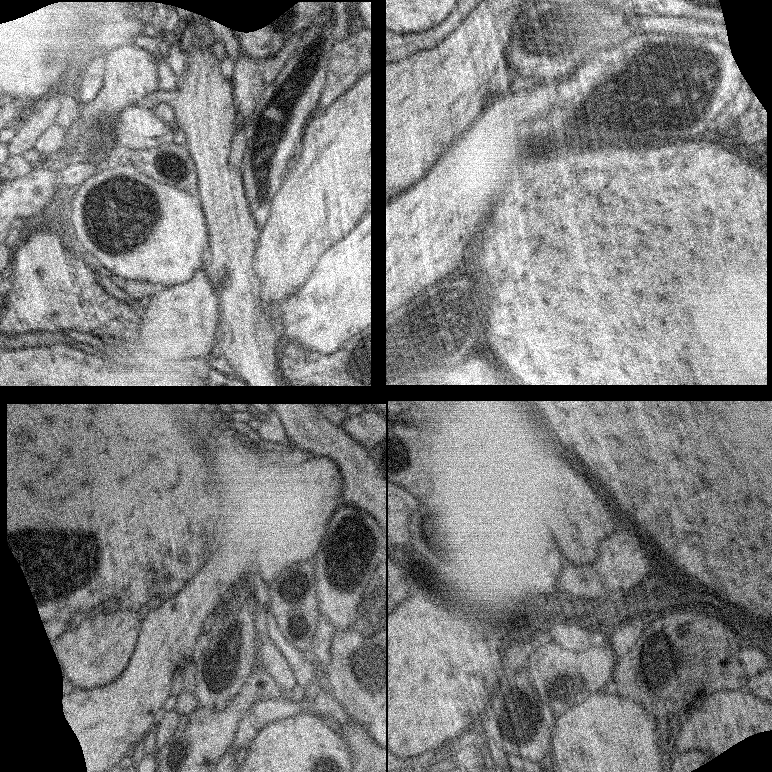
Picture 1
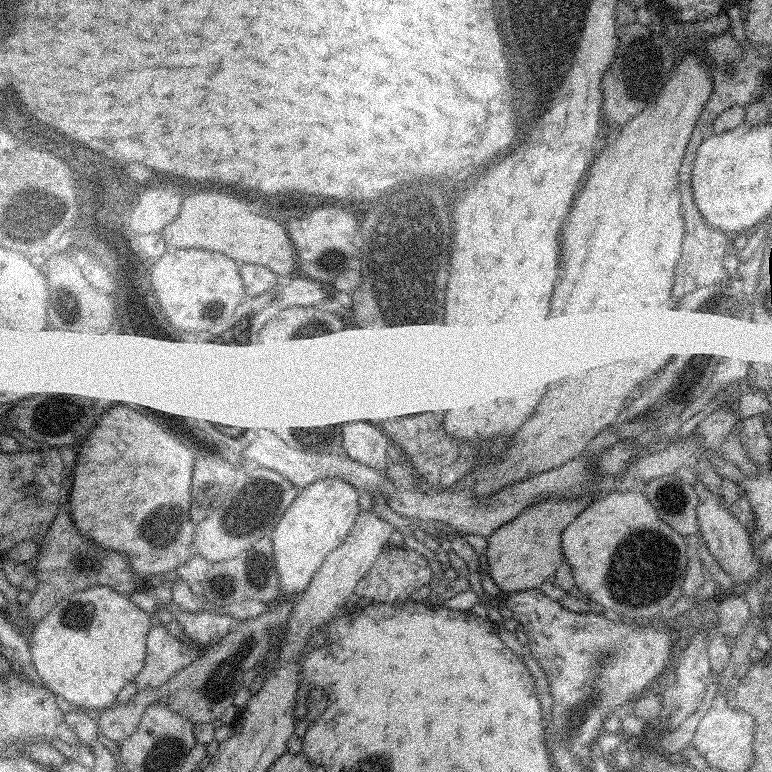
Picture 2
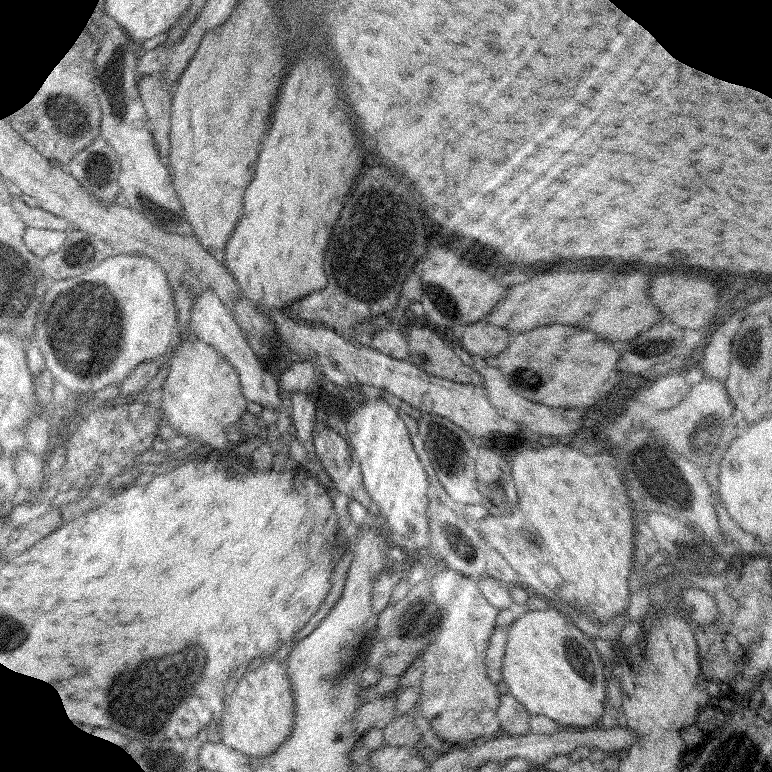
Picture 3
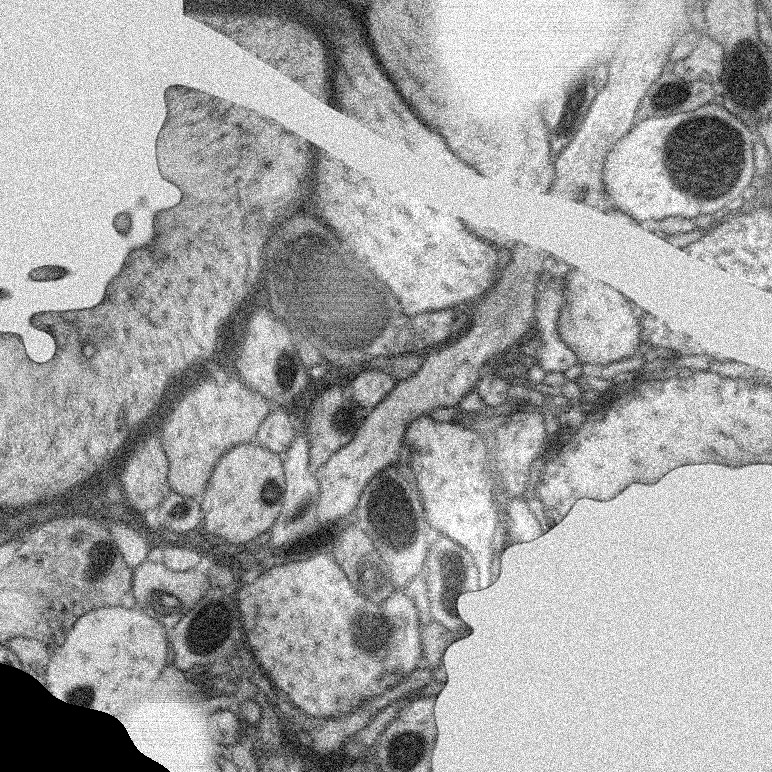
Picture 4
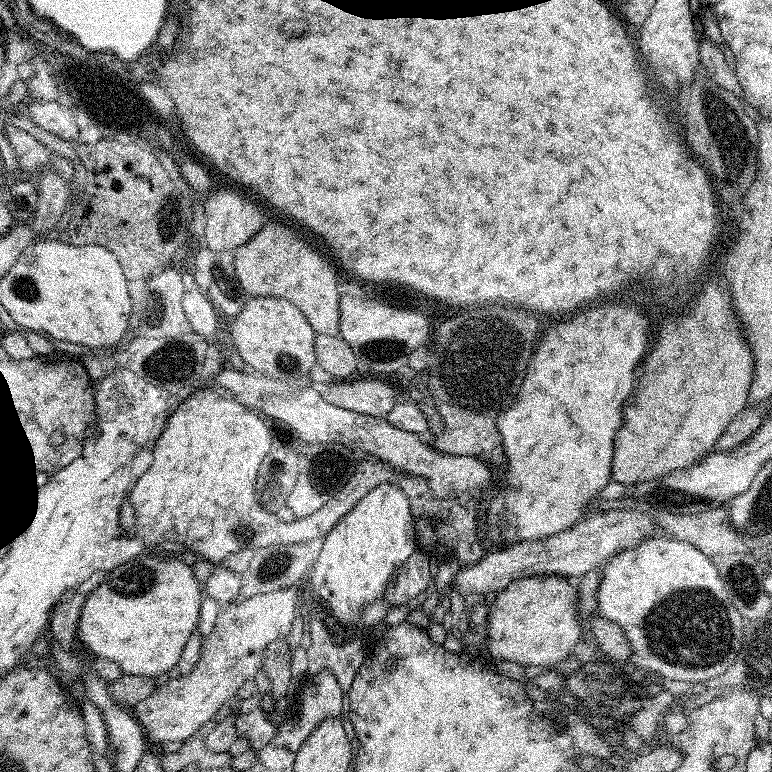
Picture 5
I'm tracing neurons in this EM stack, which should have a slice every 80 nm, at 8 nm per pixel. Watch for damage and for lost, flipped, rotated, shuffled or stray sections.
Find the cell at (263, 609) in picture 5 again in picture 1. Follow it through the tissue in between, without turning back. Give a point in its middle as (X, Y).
(200, 741)

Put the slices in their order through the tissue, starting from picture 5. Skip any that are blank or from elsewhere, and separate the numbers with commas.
5, 3, 4, 1, 2

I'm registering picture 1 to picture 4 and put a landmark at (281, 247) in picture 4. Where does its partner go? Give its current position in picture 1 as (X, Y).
(464, 311)

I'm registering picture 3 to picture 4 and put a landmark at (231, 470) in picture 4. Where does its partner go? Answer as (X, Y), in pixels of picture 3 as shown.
(561, 343)

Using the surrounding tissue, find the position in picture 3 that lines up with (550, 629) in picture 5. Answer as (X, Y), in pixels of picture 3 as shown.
(188, 399)

